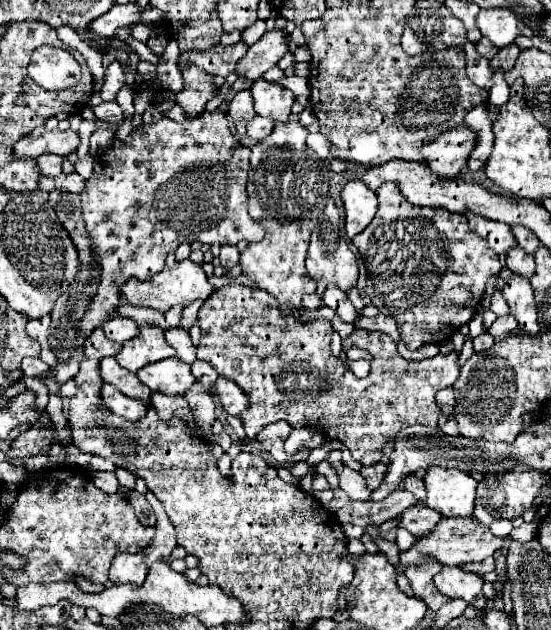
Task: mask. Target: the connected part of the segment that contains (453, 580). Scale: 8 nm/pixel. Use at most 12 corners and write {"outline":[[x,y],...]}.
{"outline":[[443,566],[433,578],[447,598],[485,608],[483,578],[459,566]]}

